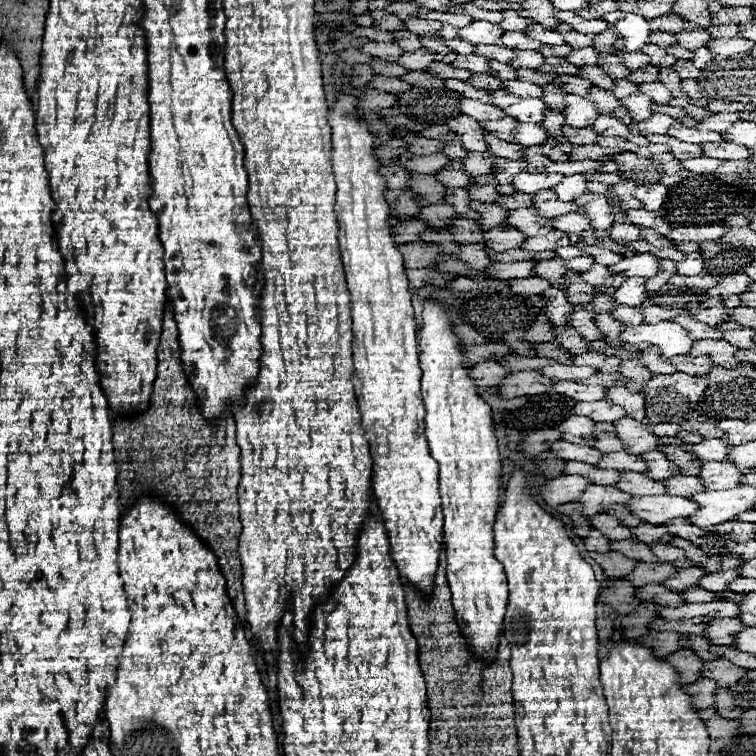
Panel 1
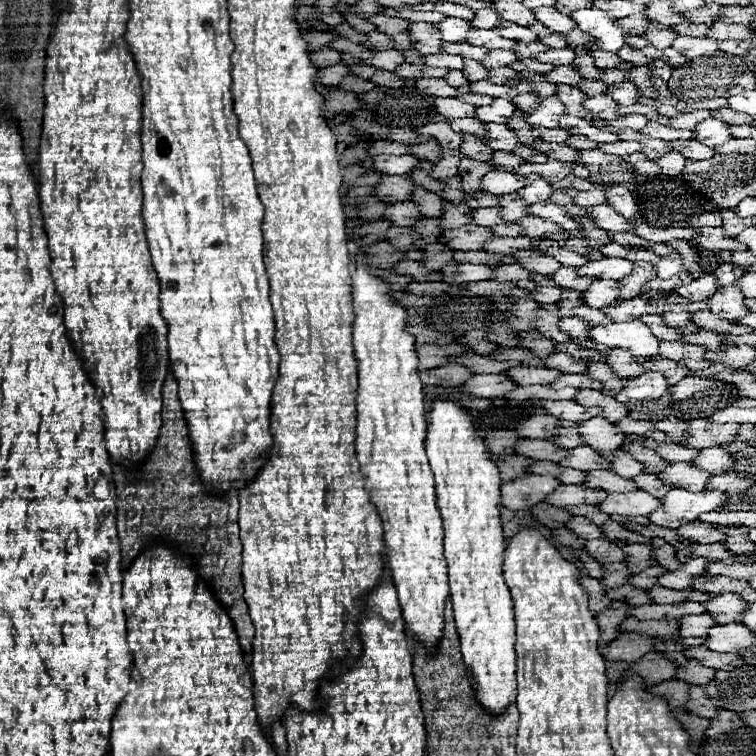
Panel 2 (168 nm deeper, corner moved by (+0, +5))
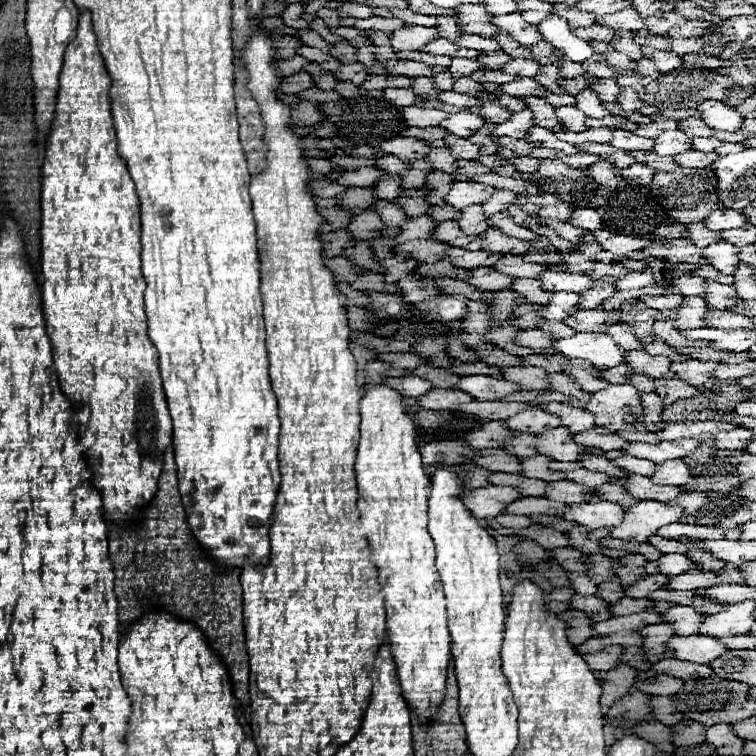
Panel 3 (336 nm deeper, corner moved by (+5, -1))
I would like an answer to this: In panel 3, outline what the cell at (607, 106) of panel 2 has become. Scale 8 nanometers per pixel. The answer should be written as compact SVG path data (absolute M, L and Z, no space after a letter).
M574 105L558 107L556 113L560 119L560 127L564 127L568 131L584 131L586 129L586 115L582 111L574 109Z

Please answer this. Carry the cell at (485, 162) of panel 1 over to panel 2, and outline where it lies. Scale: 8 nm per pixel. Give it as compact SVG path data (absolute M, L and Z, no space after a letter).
M449 153L447 157L441 157L433 167L431 167L431 177L435 179L445 179L445 177L453 177L457 175L457 165L463 159L463 155L459 157L459 153Z

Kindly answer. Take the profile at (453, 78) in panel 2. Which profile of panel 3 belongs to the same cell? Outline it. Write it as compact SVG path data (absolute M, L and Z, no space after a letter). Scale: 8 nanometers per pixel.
M420 77L420 79L414 79L414 85L412 85L414 93L420 95L422 99L438 99L438 89L434 85L434 77Z

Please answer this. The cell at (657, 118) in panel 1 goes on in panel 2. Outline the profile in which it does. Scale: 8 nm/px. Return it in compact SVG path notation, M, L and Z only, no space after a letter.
M625 115L625 117L617 117L615 121L609 121L607 125L611 129L621 129L621 127L629 127L629 129L635 129L635 131L641 131L645 125L649 123L647 117L643 115Z

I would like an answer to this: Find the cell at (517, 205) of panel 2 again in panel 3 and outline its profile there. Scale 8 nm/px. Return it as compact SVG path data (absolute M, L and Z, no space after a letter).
M482 205L466 207L462 217L458 219L458 223L462 223L464 233L470 233L470 235L480 235L480 233L484 233L484 231L488 231L492 227L488 223L488 217L482 211Z

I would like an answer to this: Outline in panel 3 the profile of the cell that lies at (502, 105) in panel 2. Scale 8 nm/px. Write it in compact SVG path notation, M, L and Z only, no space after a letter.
M460 111L460 113L454 113L450 115L444 123L440 123L440 127L448 129L450 133L454 135L460 135L460 137L472 137L478 129L482 129L486 125L486 119L480 117L478 113L472 113L472 111Z

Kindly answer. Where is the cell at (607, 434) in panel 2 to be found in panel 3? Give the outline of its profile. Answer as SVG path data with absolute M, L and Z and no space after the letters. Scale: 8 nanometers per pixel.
M568 427L550 429L540 435L540 441L536 443L538 453L548 455L556 461L578 461L580 455L586 451L584 445L574 441L574 435Z

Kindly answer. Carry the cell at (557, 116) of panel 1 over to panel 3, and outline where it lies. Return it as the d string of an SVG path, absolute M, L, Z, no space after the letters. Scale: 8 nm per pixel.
M480 129L472 135L472 141L478 143L482 147L482 153L498 153L500 145L498 145L498 139L494 135L490 135L486 129Z

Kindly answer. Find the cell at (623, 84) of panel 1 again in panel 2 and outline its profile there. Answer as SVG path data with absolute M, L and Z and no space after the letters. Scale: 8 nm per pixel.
M581 81L575 85L581 93L585 93L587 97L593 97L593 95L599 95L603 91L607 91L607 85L603 81Z

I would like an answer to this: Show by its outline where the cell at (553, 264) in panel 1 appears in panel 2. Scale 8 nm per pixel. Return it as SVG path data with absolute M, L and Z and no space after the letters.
M509 263L509 265L499 265L491 277L493 281L509 281L517 287L523 287L523 289L533 289L533 281L531 281L531 275L517 263Z

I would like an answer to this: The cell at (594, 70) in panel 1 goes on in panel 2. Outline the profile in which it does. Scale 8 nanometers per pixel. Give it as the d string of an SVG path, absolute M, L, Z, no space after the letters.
M553 67L553 71L545 73L545 79L549 83L555 83L555 85L559 85L559 83L577 85L579 81L583 81L583 77L577 71L573 71L571 67Z

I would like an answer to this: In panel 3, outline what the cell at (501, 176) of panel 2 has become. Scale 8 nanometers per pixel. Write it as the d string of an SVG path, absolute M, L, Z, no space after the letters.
M456 181L450 189L450 193L446 195L446 203L454 205L456 209L464 209L472 203L482 203L486 201L496 189L484 183L476 183L476 181Z

